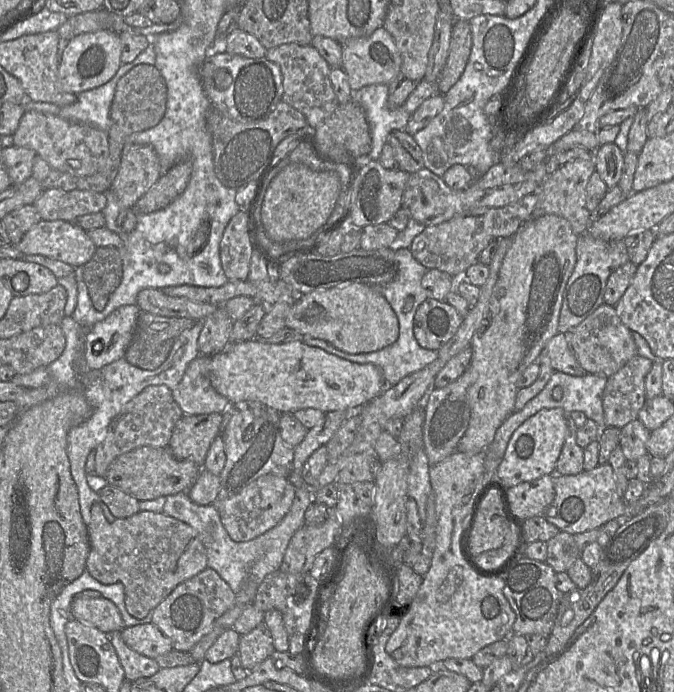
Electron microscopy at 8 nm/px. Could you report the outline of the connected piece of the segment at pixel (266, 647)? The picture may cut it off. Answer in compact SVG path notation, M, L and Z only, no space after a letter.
M263 622L247 634L240 635L238 654L242 666L252 671L274 652L273 638Z

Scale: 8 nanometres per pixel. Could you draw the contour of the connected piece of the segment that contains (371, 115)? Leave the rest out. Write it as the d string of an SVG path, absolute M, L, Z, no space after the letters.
M372 84L352 92L352 100L359 103L366 113L372 136L372 147L369 159L379 160L383 145L387 142L389 133L393 130L404 130L411 114L403 107L390 108L388 106L388 85Z

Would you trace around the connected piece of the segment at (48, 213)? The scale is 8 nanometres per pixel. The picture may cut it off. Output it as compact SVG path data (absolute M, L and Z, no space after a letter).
M47 189L33 205L42 220L72 222L78 216L101 212L107 205L105 193L86 190Z

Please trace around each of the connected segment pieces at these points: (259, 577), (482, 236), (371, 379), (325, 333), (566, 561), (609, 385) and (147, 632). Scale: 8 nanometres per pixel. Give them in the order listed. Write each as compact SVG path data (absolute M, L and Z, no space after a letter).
M309 487L297 488L291 508L280 523L260 536L245 542L236 542L231 539L214 504L198 505L189 498L187 492L167 496L162 512L189 524L197 532L206 548L208 567L216 570L237 594L245 583L260 585L267 575L279 570L290 539L305 525L304 514L312 501L314 499Z
M535 192L503 207L473 208L440 224L426 226L410 246L412 255L428 269L438 269L452 277L461 277L467 268L478 261L480 253L492 239L513 237L529 220L537 202L538 192Z
M256 339L239 343L230 342L225 349L211 357L209 379L213 388L233 404L254 400L280 413L294 413L305 408L314 408L325 413L357 411L379 396L385 388L382 373L375 365L358 364L302 341L281 344L268 344Z
M364 283L338 285L302 295L291 307L285 324L304 336L325 340L350 354L380 350L399 337L399 320L390 303L380 291Z
M560 531L546 543L546 563L550 565L556 573L567 572L576 560L581 558L583 549L578 547L573 534Z
M636 355L607 378L602 396L605 424L619 429L638 419L646 397L645 378L653 362Z
M152 622L126 627L120 633L130 648L148 658L156 659L173 649L171 640Z

